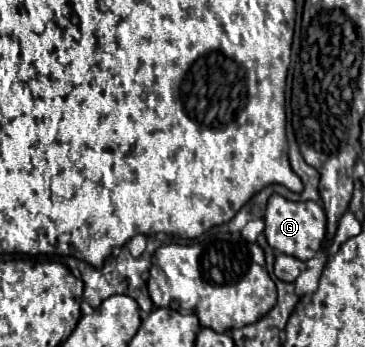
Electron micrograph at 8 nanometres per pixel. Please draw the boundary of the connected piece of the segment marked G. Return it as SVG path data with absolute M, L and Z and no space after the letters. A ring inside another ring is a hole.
M272 194L266 204L264 222L264 234L268 244L280 250L282 254L288 254L306 262L314 258L314 254L324 246L326 214L322 206L316 202L290 202L278 194Z

